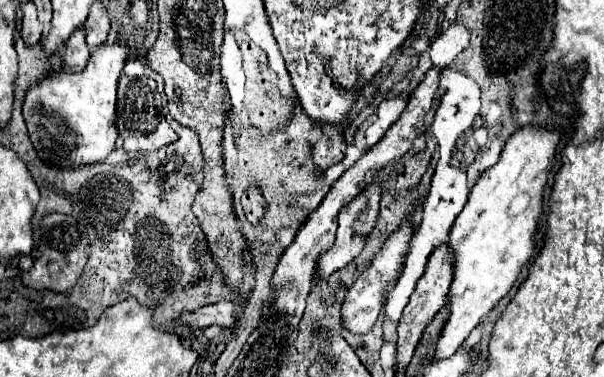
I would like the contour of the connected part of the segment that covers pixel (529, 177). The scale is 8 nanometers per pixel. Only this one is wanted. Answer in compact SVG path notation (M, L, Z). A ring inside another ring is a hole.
M525 127L511 135L499 161L479 177L469 201L455 219L447 247L453 253L453 283L449 291L449 319L435 345L435 359L453 355L481 319L509 293L521 267L535 251L535 229L541 217L543 189L553 169L559 129Z

